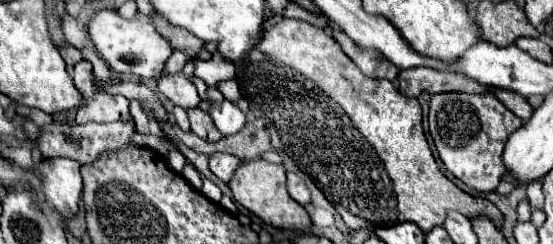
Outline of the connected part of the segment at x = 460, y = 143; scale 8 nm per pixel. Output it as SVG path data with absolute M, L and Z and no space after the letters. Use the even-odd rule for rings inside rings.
M438 93L430 99L430 135L444 167L480 193L494 191L506 175L502 149L508 135L512 135L520 125L522 119L508 111L492 93Z

